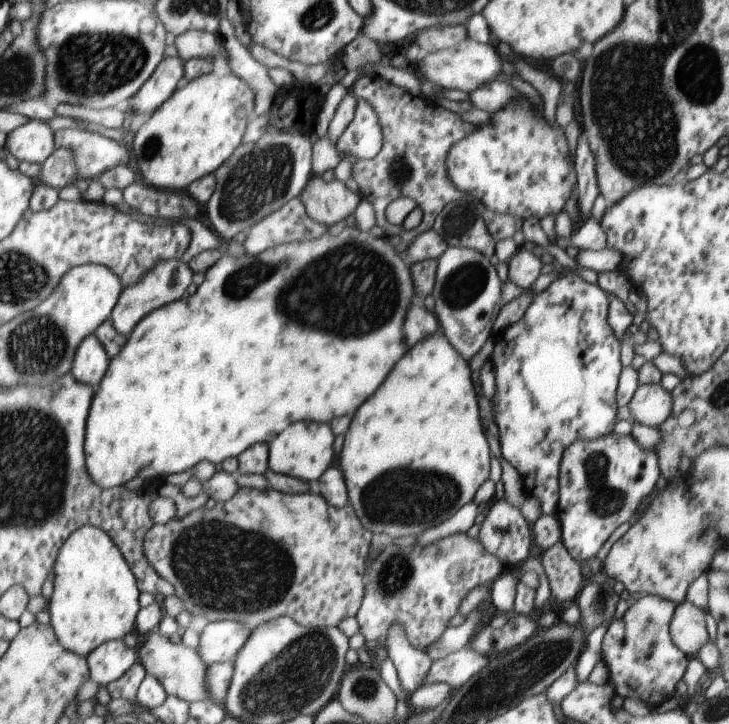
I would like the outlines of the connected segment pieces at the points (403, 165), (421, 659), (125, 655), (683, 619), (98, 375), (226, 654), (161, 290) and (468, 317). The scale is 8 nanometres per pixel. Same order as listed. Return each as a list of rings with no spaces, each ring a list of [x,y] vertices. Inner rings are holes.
[[[361,72],[353,86],[345,93],[341,102],[333,112],[333,118],[327,124],[327,138],[336,144],[343,130],[353,119],[356,99],[363,99],[375,112],[377,122],[383,129],[383,142],[380,151],[370,159],[349,159],[351,163],[351,178],[358,186],[358,195],[367,200],[373,207],[375,226],[383,228],[387,239],[404,240],[409,243],[419,237],[421,232],[431,230],[433,220],[447,202],[460,198],[469,199],[467,194],[459,192],[451,180],[445,176],[444,156],[449,146],[473,132],[476,126],[465,122],[447,112],[441,106],[433,106],[433,102],[422,97],[411,96],[406,90],[383,80],[374,72]],[[399,197],[413,200],[421,210],[421,222],[411,230],[405,230],[401,225],[392,225],[385,220],[386,205]]]
[[[393,624],[387,632],[384,648],[386,656],[395,667],[399,686],[408,696],[425,680],[432,660],[422,649],[413,648],[405,638],[399,624]]]
[[[112,640],[96,648],[88,656],[90,679],[100,686],[119,680],[133,669],[140,660],[140,653],[123,640]]]
[[[683,601],[676,605],[672,620],[668,624],[668,633],[673,646],[680,649],[689,659],[696,658],[700,648],[707,644],[703,620],[705,616],[699,607],[695,608],[692,603]]]
[[[95,334],[88,336],[80,344],[74,360],[72,373],[83,384],[91,384],[95,390],[98,390],[99,384],[101,384],[108,371],[109,364],[108,350]]]
[[[210,621],[201,632],[197,652],[201,653],[201,658],[208,666],[232,662],[241,644],[245,644],[245,638],[249,638],[249,630],[250,628],[240,622]]]
[[[179,258],[161,260],[159,264],[141,282],[127,286],[121,293],[120,302],[114,308],[112,321],[117,330],[127,337],[132,334],[133,329],[151,312],[167,306],[176,300],[181,300],[187,294],[187,288],[193,284],[195,273],[187,263],[181,262]]]
[[[448,246],[436,260],[437,266],[431,297],[434,301],[434,315],[438,328],[451,342],[453,348],[469,360],[489,338],[493,318],[497,314],[499,296],[499,278],[495,268],[487,262],[481,252],[475,252],[464,246]]]

